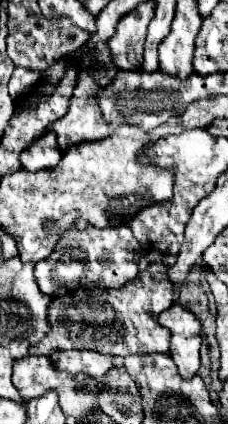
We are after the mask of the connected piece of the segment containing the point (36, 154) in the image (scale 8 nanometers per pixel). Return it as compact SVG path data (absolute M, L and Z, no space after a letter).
M45 133L43 139L35 139L27 151L19 157L19 163L23 163L25 171L39 171L43 167L53 167L61 161L61 151L57 147L55 133Z

